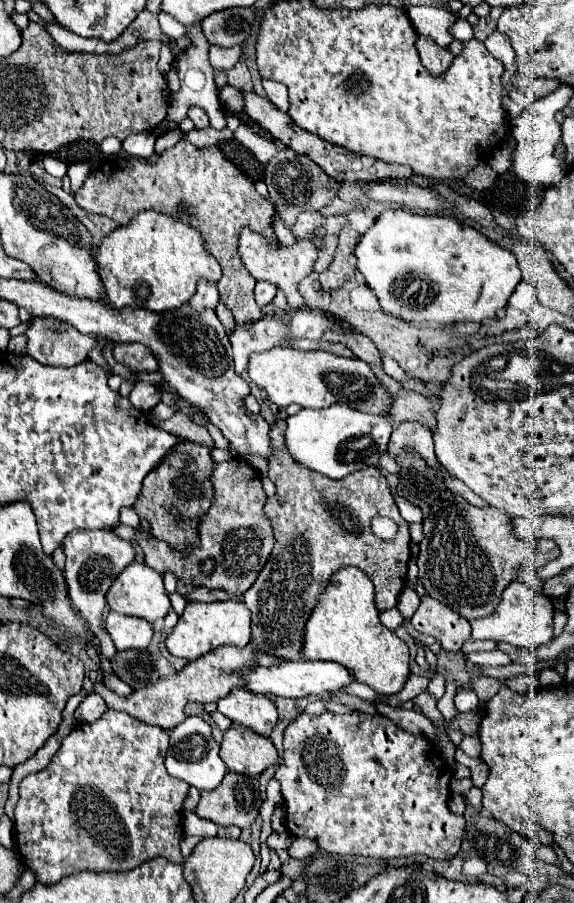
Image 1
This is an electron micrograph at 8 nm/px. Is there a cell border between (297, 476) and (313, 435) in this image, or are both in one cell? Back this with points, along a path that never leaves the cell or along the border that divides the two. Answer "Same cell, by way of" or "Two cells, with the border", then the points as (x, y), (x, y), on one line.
Two cells, with the border (286, 421), (285, 446), (288, 448), (289, 454), (301, 466), (306, 466), (309, 470), (337, 480), (343, 479), (366, 467), (378, 468)

